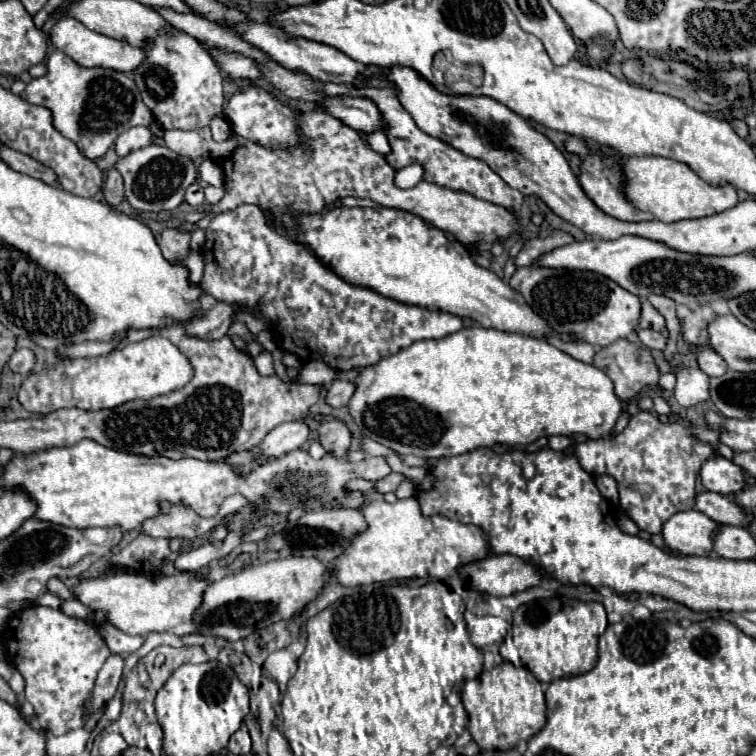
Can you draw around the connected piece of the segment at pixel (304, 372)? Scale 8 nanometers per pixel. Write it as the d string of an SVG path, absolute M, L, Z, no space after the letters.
M314 360L314 362L306 362L302 366L302 370L298 372L298 376L294 378L294 382L300 384L314 384L314 386L324 386L330 384L336 378L336 372L332 368L328 368L324 362Z

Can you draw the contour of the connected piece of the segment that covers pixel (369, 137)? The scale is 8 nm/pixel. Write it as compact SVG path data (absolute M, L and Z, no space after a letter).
M372 132L372 134L362 134L362 138L366 140L366 144L370 148L374 148L376 152L380 152L382 156L388 156L390 154L390 144L388 144L388 138L384 132Z

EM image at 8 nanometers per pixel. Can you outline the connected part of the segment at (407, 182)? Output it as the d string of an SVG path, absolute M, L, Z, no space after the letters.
M410 164L404 168L404 186L402 188L412 188L424 178L424 166L422 164Z

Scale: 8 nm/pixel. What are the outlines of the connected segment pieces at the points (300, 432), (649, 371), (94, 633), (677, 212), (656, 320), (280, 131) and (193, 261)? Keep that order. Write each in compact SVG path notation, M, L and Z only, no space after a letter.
M284 422L276 426L268 436L258 444L258 456L254 458L256 462L280 458L292 450L298 450L306 444L308 440L308 426L304 422Z
M616 340L614 344L606 346L606 348L600 348L596 350L594 354L594 360L592 360L592 366L600 368L602 372L606 372L610 376L610 380L614 382L614 392L616 396L626 402L626 400L632 400L642 388L650 386L650 388L660 388L658 380L660 380L660 370L658 366L654 364L654 358L650 354L648 348L642 348L640 344L636 342L630 342L630 340Z
M30 606L8 620L2 644L8 652L10 664L26 682L24 696L34 706L38 726L48 736L62 736L64 732L82 728L84 702L90 698L96 676L110 656L98 630L84 620L62 614L60 610Z
M622 156L622 172L626 200L644 212L652 212L662 222L704 218L738 204L738 194L732 186L710 186L678 160L662 156Z
M640 300L642 302L642 310L640 310L640 322L638 322L638 330L644 328L652 328L652 330L664 330L664 316L648 302L648 300Z
M254 84L248 86L248 90L236 92L230 98L230 102L224 108L224 116L226 116L234 134L238 134L246 140L254 140L262 146L276 148L276 146L290 146L294 142L298 142L298 128L296 128L294 120L300 114L296 110L290 110L288 106L284 106L282 102L272 98L266 90L262 90Z
M190 252L186 258L186 268L188 268L188 282L190 284L198 284L202 280L202 272L204 272L204 260L198 252Z

